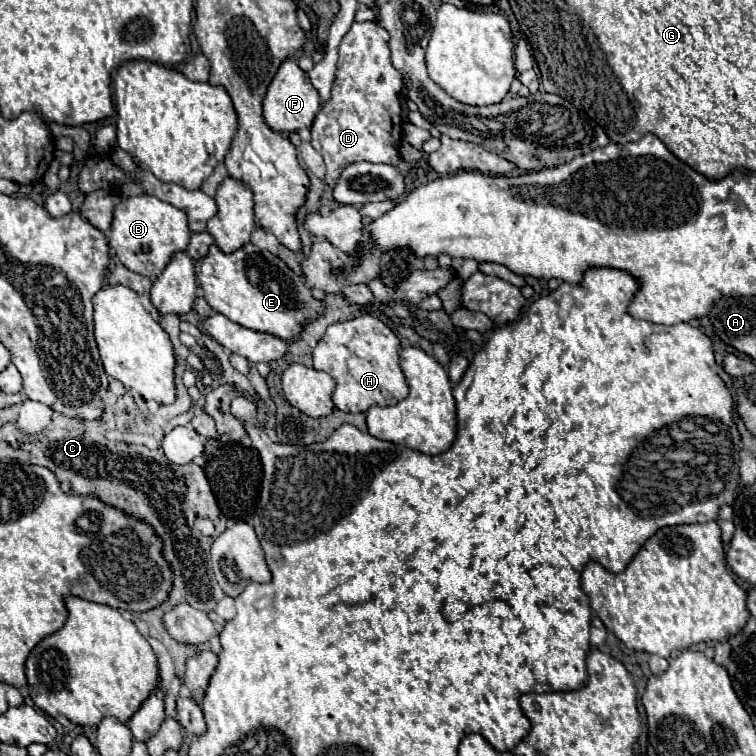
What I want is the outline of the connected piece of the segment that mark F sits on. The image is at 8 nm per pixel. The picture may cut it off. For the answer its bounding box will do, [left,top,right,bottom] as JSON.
[264,59,320,135]

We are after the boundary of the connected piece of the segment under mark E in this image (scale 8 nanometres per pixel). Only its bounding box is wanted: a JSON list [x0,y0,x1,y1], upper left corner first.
[196,243,322,339]

